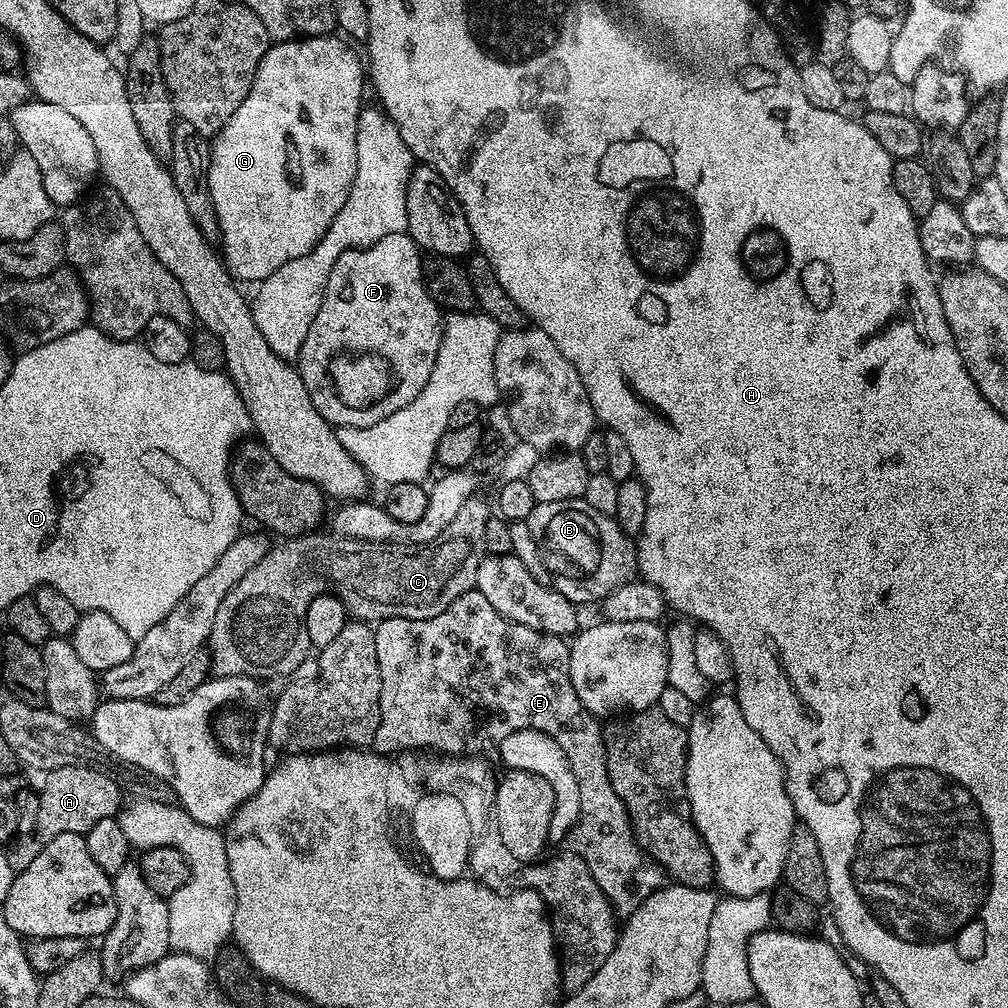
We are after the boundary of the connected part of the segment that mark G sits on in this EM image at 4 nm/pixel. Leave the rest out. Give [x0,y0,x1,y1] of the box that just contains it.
[206,34,366,282]

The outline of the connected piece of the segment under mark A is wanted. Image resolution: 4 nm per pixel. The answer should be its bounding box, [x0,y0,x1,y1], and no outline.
[8,765,122,873]

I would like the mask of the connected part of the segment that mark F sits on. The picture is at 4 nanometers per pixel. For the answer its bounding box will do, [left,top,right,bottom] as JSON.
[298,231,445,428]

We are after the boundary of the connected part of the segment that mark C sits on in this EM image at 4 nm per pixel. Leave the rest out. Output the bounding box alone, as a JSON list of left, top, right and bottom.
[206,498,490,678]

